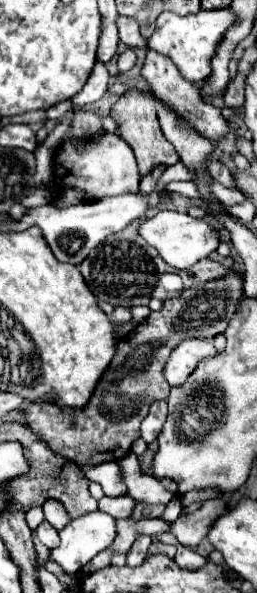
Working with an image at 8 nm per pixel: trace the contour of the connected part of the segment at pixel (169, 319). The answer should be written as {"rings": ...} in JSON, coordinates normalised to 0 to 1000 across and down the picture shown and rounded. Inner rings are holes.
{"rings":[[[891,459],[798,482],[751,482],[735,496],[642,506],[634,523],[588,526],[588,533],[572,533],[510,563],[455,573],[447,600],[323,688],[222,685],[175,675],[113,678],[97,691],[74,691],[97,715],[167,739],[214,766],[253,769],[292,782],[471,776],[502,762],[510,745],[541,739],[541,715],[572,702],[588,678],[658,668],[665,651],[634,634],[634,614],[650,610],[658,594],[720,570],[829,570],[837,563],[875,560],[883,543],[922,523],[922,503],[938,503],[938,496],[938,465],[922,459]]]}

